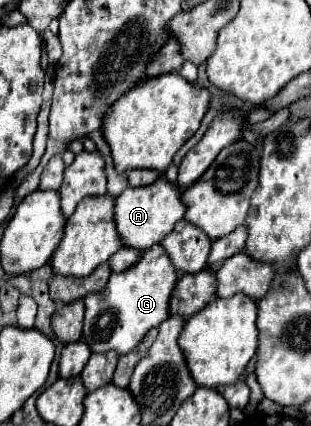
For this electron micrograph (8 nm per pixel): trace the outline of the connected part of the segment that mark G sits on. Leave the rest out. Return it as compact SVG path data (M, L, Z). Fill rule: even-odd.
M162 245L140 249L138 261L128 267L126 273L112 273L102 291L84 297L86 315L82 341L94 353L116 351L118 355L124 355L126 351L132 351L152 327L158 327L166 317L170 317L168 301L176 281L178 273Z

